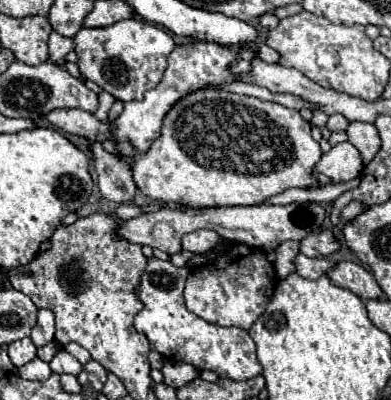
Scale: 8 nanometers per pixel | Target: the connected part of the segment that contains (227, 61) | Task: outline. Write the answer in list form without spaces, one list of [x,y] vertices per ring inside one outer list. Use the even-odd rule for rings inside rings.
[[[193,41],[175,45],[173,53],[167,57],[167,69],[161,79],[161,83],[147,91],[143,101],[127,101],[123,103],[123,113],[115,119],[115,135],[119,141],[129,141],[135,147],[119,147],[121,155],[141,155],[151,147],[151,141],[155,141],[161,135],[161,123],[169,109],[183,99],[189,93],[195,93],[199,89],[209,87],[221,87],[233,81],[239,81],[239,75],[251,73],[251,61],[257,57],[257,51],[239,45],[239,47],[223,47],[219,43],[207,43],[207,41]]]

